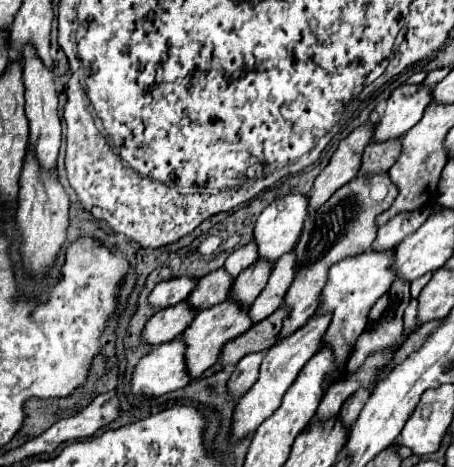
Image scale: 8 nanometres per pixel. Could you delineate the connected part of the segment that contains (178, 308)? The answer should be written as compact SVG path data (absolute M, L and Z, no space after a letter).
M182 301L178 305L166 307L150 317L140 333L140 341L146 345L160 345L176 339L192 321L194 311Z

